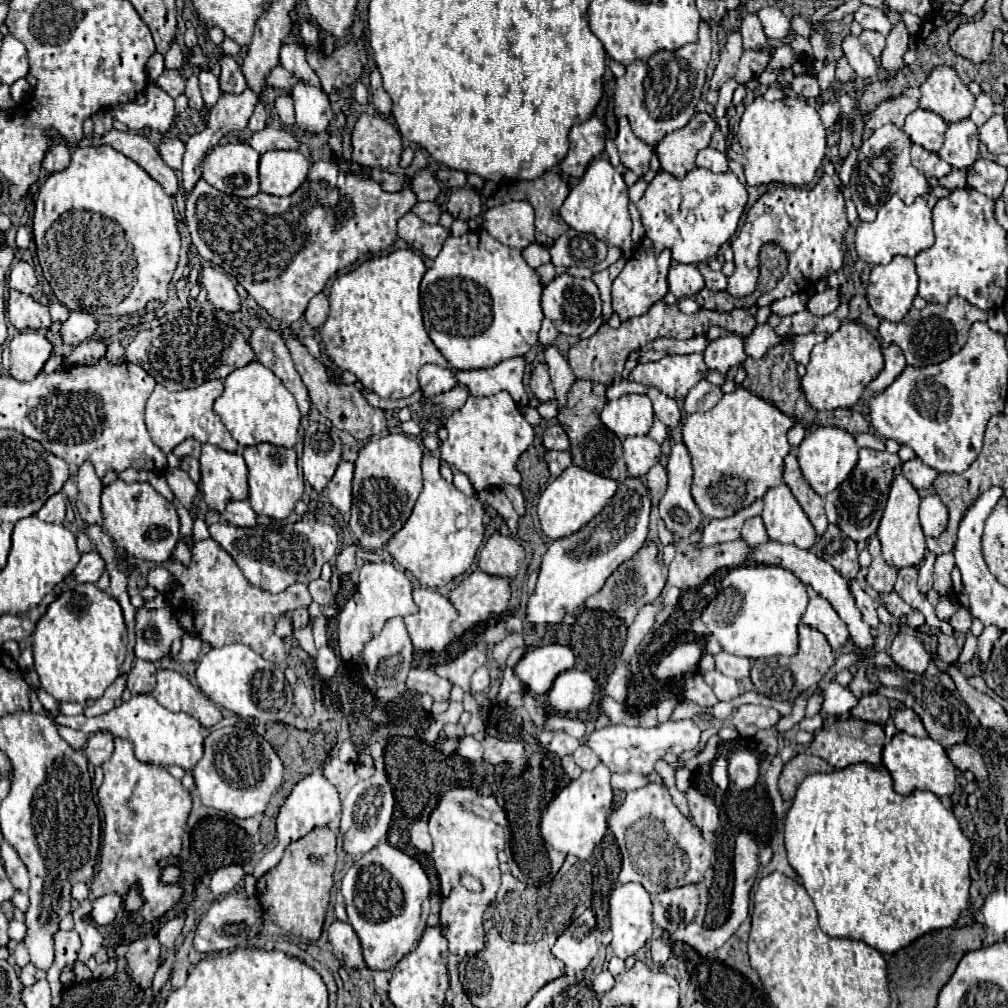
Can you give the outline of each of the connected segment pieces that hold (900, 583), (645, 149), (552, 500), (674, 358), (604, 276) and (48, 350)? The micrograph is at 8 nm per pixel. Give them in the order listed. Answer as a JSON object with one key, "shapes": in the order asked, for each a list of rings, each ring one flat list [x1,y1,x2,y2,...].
{"shapes":[[[902,567,900,573,898,573,898,581,896,581,896,587,894,591,912,607,912,609,918,609,924,613,926,617,926,625,930,625,931,628,936,628,934,631,940,630,942,633,954,636,954,629,945,621,940,621,934,613,934,607,926,601,926,597,916,589,916,577,918,577,918,569,916,567]],[[622,117,618,121,618,137,614,139,618,153,620,153,620,161,624,167,628,167,630,171,634,171,638,177,644,177,648,173,648,163,652,157,652,147,648,147,642,139,638,139,630,125,628,119]],[[576,465,568,467,558,479,554,479,546,487,546,491,538,501,538,519,544,535,550,539,562,539,580,531,590,519,594,519,610,503,616,489,618,489,618,481,614,479,600,477]],[[700,353,668,355,658,363,636,365,630,373,630,381,658,387,664,395,682,401,698,381,706,379,706,373,708,367]],[[620,257,614,265,610,265,604,271,598,271,592,275,592,281,598,285,600,289,600,297,602,297,602,321,608,323,608,319,612,317,612,307,610,307,610,289,612,289,612,281,616,279,616,275,622,271,624,267,624,257]],[[24,331,6,343,6,353,10,359,4,363,4,369,10,377,32,381,52,355,52,343,40,331]]]}

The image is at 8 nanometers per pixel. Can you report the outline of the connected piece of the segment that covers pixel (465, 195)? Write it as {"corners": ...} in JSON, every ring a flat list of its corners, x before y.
{"corners":[[470,187,454,191,450,195,450,199,448,199,448,213,454,219,464,219,464,221,476,219,482,213,480,195,474,189,470,189]]}

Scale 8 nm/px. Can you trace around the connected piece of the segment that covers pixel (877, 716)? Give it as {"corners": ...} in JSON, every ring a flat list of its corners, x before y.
{"corners":[[872,693,872,695,864,695,860,699,860,703,852,709,852,717,860,719,860,721,868,721,868,723,876,723,880,727,884,727,884,723,888,721,890,713,888,713,888,699,884,695]]}

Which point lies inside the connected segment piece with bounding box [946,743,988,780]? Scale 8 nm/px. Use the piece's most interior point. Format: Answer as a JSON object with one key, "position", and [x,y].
{"position":[966,759]}

